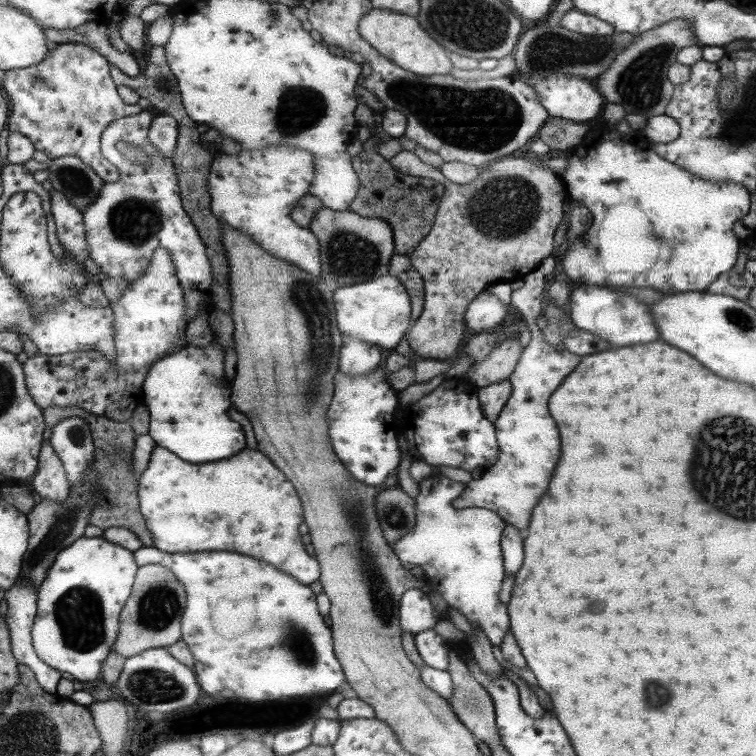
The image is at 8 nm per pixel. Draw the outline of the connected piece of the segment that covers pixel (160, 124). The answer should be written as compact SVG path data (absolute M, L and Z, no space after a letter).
M164 113L152 120L148 141L162 156L162 159L173 159L178 138L179 123L170 114Z

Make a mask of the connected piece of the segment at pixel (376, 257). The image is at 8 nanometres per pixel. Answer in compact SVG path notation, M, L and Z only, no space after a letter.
M322 207L316 211L311 231L320 239L321 267L324 278L330 278L336 288L360 284L388 274L390 258L396 254L393 229L384 220L366 220L353 210L335 211Z

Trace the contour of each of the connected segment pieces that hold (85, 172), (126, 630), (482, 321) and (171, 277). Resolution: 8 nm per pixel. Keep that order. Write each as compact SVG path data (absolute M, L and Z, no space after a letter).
M77 157L52 159L48 163L48 181L78 210L83 212L84 208L98 200L105 183L88 165Z
M149 564L140 566L137 570L136 580L133 584L133 594L125 604L121 614L120 633L113 652L124 655L124 658L144 653L148 649L160 649L176 645L181 641L181 621L184 620L185 610L188 608L188 595L185 584L176 576L175 570L160 564Z
M487 290L480 293L465 312L465 325L469 330L482 332L499 326L508 312L508 306Z
M158 248L149 266L142 277L126 287L118 301L108 306L117 316L116 366L121 372L146 368L160 360L172 346L186 343L185 291L174 270L173 255Z

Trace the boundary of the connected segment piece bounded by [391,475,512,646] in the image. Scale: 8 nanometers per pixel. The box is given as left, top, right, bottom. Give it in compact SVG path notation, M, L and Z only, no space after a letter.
M433 475L419 482L419 494L415 500L417 525L412 532L405 534L391 546L396 550L403 567L410 570L415 565L421 566L431 591L442 594L450 609L462 612L473 629L481 630L494 646L500 646L512 630L508 606L505 603L503 605L500 598L506 572L501 538L508 523L496 511L486 508L458 509L455 503L466 492L466 485L443 475Z

